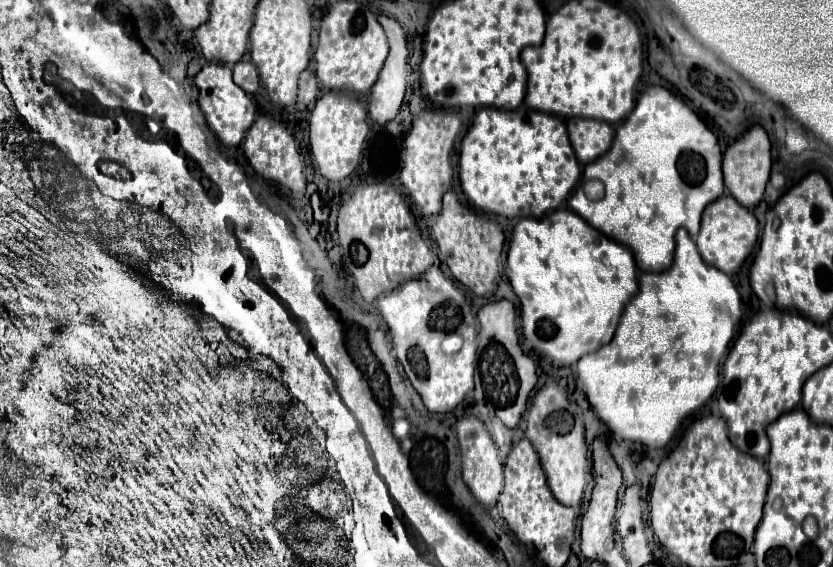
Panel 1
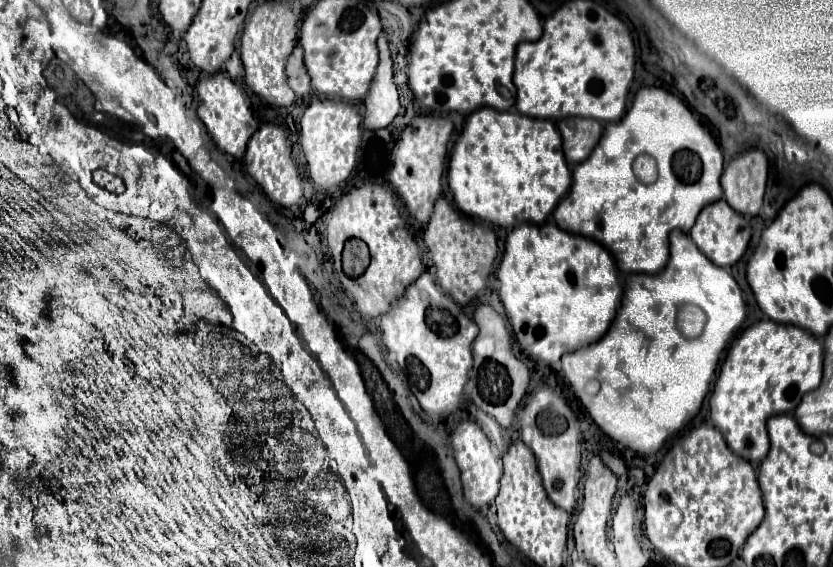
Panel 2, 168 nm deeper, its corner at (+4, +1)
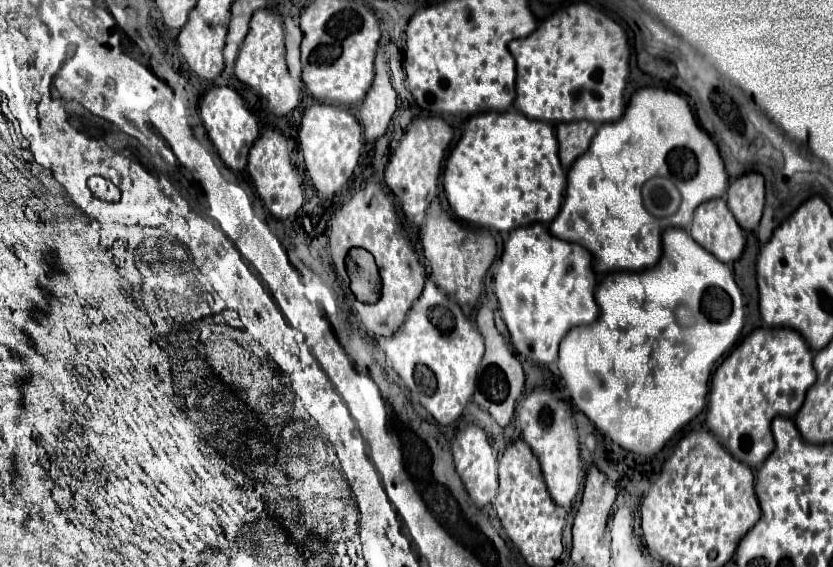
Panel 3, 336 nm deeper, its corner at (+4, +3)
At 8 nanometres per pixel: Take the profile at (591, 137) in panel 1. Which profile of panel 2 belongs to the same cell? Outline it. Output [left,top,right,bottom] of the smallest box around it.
[558,118,602,166]

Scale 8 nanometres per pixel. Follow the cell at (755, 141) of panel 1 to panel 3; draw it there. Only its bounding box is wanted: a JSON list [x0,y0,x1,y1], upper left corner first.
[728,172,764,230]

